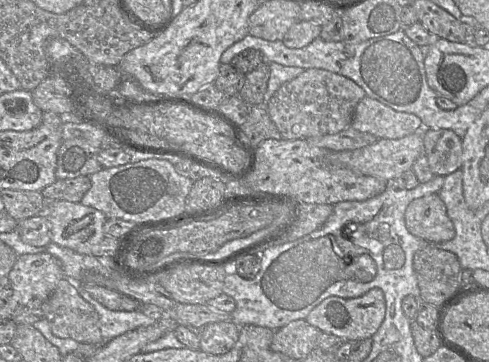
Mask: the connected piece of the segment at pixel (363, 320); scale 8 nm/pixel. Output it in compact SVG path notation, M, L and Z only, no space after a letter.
M374 288L357 298L328 297L310 311L306 321L323 333L336 335L346 342L359 342L374 336L385 315L386 303L383 291Z

